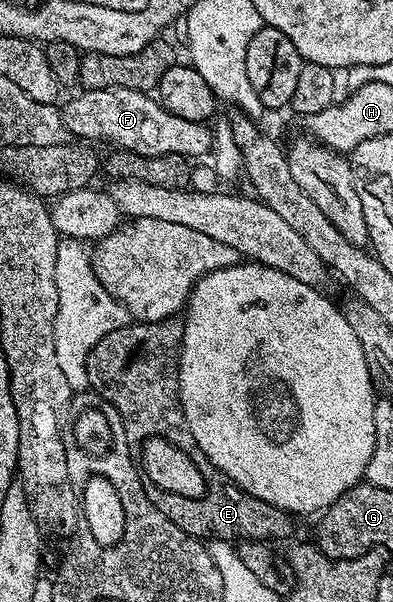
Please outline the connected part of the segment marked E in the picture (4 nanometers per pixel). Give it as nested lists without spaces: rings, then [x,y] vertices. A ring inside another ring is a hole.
[[[177,413],[177,429],[181,429],[181,437],[177,437],[177,441],[181,441],[181,448],[184,445],[189,445],[186,455],[197,464],[202,476],[208,482],[207,492],[203,497],[189,497],[189,509],[185,509],[185,497],[183,496],[173,494],[158,496],[156,505],[162,515],[166,516],[187,535],[204,539],[206,542],[268,542],[269,537],[289,537],[292,535],[294,518],[286,509],[275,507],[271,503],[263,503],[263,499],[255,499],[255,495],[243,491],[232,481],[222,478],[221,474],[217,472],[217,468],[207,459],[207,455],[203,455],[203,451],[199,451],[195,439],[187,427],[187,419],[183,413]]]

